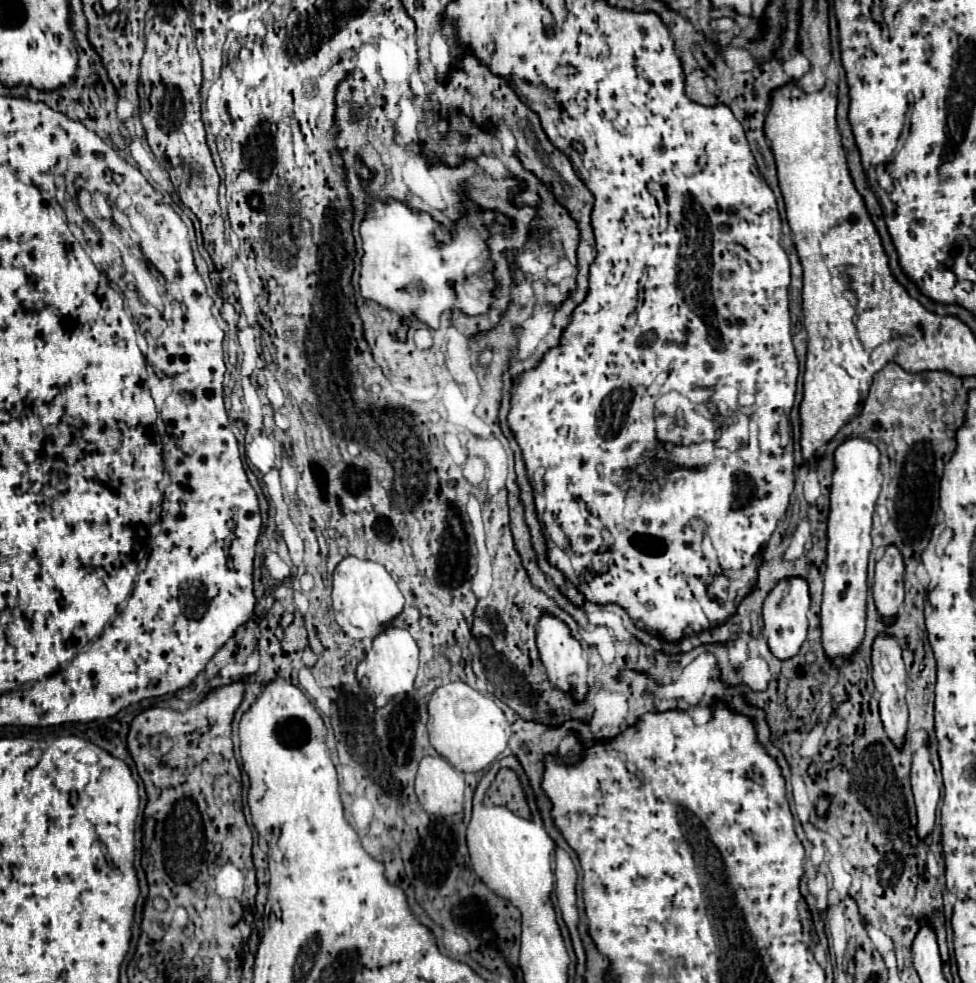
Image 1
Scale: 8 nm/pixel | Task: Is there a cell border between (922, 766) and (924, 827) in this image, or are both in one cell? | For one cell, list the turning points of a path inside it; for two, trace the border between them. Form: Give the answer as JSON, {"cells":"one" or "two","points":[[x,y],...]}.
{"cells":"one","points":[[921,805]]}

